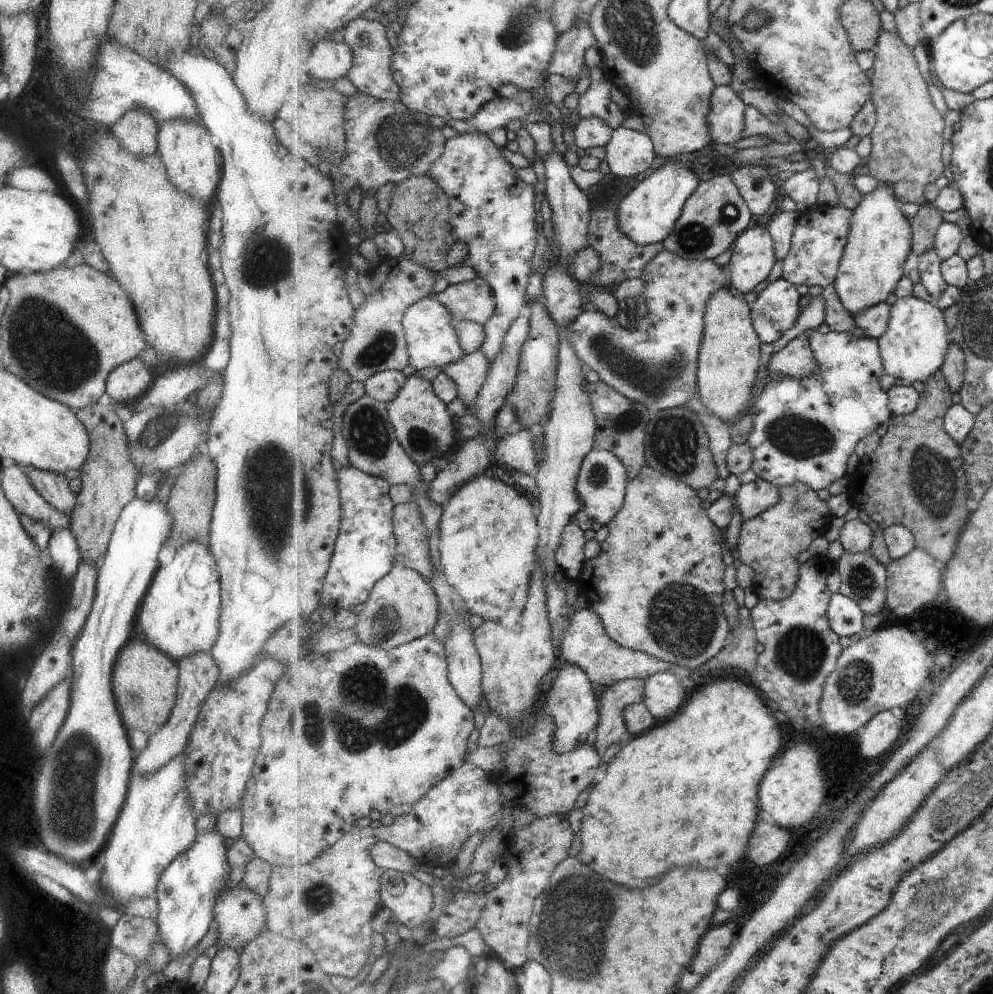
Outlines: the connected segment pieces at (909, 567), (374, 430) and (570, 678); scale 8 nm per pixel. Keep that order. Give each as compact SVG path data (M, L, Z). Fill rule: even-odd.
M921 548L913 549L902 559L891 561L887 566L887 602L897 616L913 616L921 606L933 602L943 587L943 571L937 568L935 557Z
M365 395L346 408L342 422L342 436L348 447L349 464L374 477L386 479L391 485L410 484L415 488L417 504L426 520L428 531L439 528L444 513L443 506L428 497L429 483L421 480L420 466L405 452L398 441L395 427L390 421L388 403L382 403Z
M562 661L558 670L553 686L545 694L544 708L555 725L552 736L554 751L562 755L575 751L579 745L585 745L589 734L593 730L596 732L600 721L600 700L593 692L592 680L581 666Z

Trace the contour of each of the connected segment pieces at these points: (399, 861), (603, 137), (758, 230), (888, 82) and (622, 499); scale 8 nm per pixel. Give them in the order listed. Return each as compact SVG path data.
M379 841L371 848L370 853L374 863L384 871L394 870L411 873L415 870L415 862L421 863L414 858L413 854L401 850L387 841Z
M583 118L573 130L575 144L589 152L606 147L612 139L614 129L600 118Z
M763 226L748 228L732 246L732 256L727 264L731 272L731 287L741 294L753 292L769 278L776 260L770 230Z
M880 30L874 62L872 67L872 101L876 104L877 124L870 134L872 151L866 159L869 175L876 178L879 183L895 188L899 200L915 204L915 192L924 196L927 185L935 183L945 172L943 164L943 132L945 120L941 112L935 108L929 95L927 80L919 70L919 62L915 59L913 49L898 35L887 30Z
M593 449L585 461L578 476L578 495L587 514L601 526L608 526L618 516L626 502L627 485L630 475L627 467L616 454L607 449Z

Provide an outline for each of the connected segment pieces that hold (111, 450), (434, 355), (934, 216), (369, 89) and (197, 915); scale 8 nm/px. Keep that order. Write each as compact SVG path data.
M103 394L97 401L82 409L74 410L83 423L89 437L86 459L78 468L81 488L76 494L75 504L69 514L69 526L76 540L81 560L89 565L98 565L104 557L113 525L121 509L136 496L134 488L139 472L128 457L120 406Z
M436 296L421 299L406 310L403 324L406 330L410 365L415 367L416 370L440 368L443 371L446 366L467 355L465 349L461 346L450 316L451 312L441 304Z
M927 202L926 205L919 208L911 221L913 254L920 257L935 249L937 231L944 223L943 214L936 203Z
M357 19L351 21L343 30L344 40L351 47L354 63L348 72L348 80L361 93L374 96L376 99L399 101L401 89L392 75L394 51L387 40L387 27L379 21Z
M214 828L204 833L196 832L193 844L185 852L179 853L164 868L155 890L158 906L155 921L158 928L158 938L163 943L171 960L185 954L187 950L191 950L207 932L209 922L212 920L212 906L214 905L215 895L225 888L230 869L231 866L226 859L226 849L223 848L223 838L218 832L214 831Z

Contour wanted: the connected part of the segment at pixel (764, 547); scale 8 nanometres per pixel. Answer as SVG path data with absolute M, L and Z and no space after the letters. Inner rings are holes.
M803 483L779 487L780 501L757 518L744 521L738 542L741 562L756 572L756 586L752 590L759 599L780 601L789 598L800 579L799 554L809 550L813 540L823 535L835 517L827 501L817 496L816 490Z

